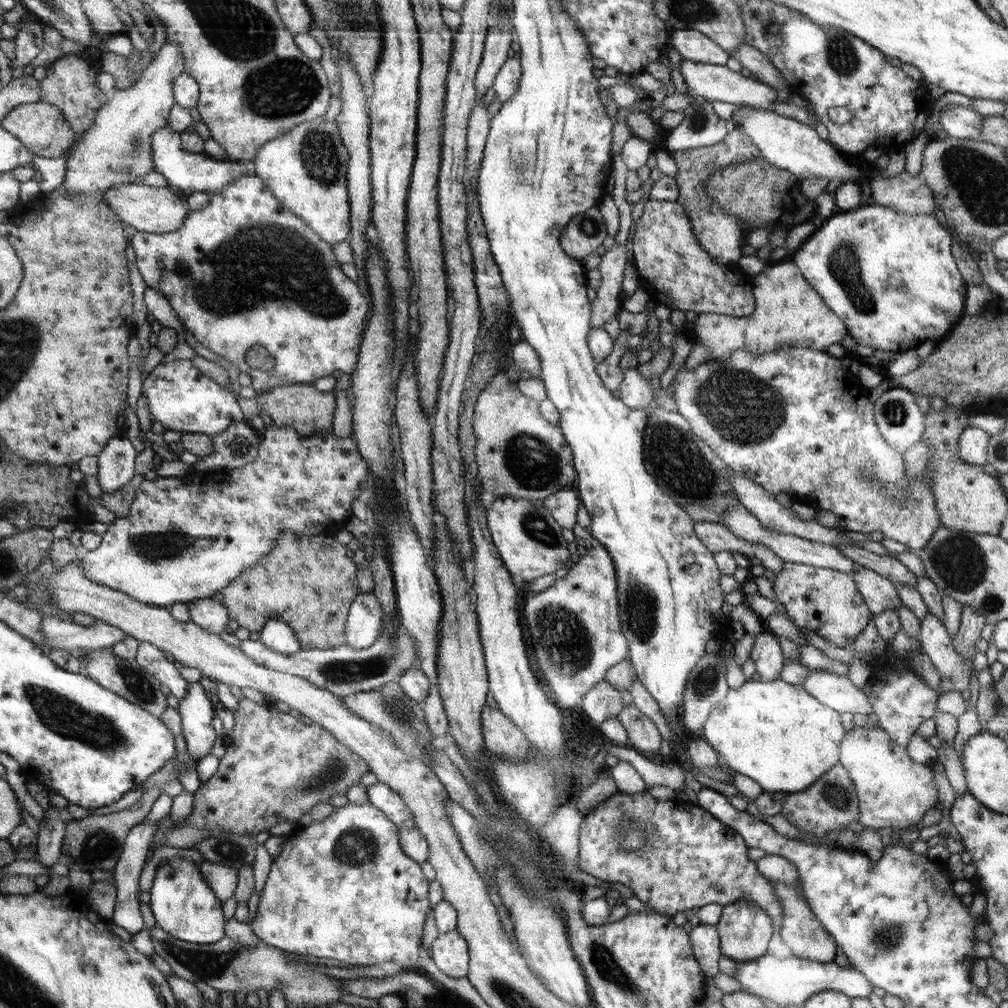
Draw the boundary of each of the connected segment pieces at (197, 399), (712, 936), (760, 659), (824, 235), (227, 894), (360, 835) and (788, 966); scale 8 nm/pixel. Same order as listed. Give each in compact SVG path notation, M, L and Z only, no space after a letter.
M175 360L164 364L164 366L159 364L142 381L142 392L147 399L153 420L159 422L165 429L213 437L215 434L224 433L233 423L246 420L240 406L240 400L234 398L229 390L221 386L221 383L198 371L198 367L194 367L194 363L190 360Z
M698 925L692 927L689 940L693 946L693 954L701 964L707 977L714 977L720 972L718 960L722 952L719 944L719 932L714 925Z
M762 630L758 633L750 657L754 661L762 681L779 680L780 671L788 660L782 655L782 649L780 649L778 639L776 640L776 635L768 630Z
M875 203L852 211L836 211L788 258L842 320L847 334L864 347L901 354L924 342L938 344L963 316L967 285L952 255L952 234L935 214L908 216Z
M203 861L198 865L198 870L217 897L222 899L222 902L234 896L237 880L237 871L234 868L224 864Z
M350 803L343 808L334 808L330 817L316 822L312 825L297 826L291 835L286 837L282 853L278 854L276 860L271 864L270 873L266 880L264 889L262 890L262 899L257 913L248 922L254 934L266 942L266 944L280 949L282 951L294 952L297 955L310 955L318 958L330 958L344 962L344 964L352 964L359 966L368 966L379 964L382 962L394 961L400 965L401 970L414 970L416 962L418 962L418 954L420 954L420 936L422 936L422 926L426 922L426 916L432 910L432 904L428 900L428 880L424 878L420 863L414 859L410 859L402 850L400 839L398 838L398 827L386 817L384 813L370 803L356 805Z
M764 956L752 962L740 962L733 974L742 985L746 993L764 1000L772 1000L778 1006L802 1006L814 994L825 990L836 990L840 993L854 997L869 997L874 986L867 981L861 972L851 964L842 960L820 963L818 961L802 960L802 958L784 958L778 960L774 956Z

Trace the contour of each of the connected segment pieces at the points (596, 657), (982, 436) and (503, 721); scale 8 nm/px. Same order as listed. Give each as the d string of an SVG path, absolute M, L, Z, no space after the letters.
M597 540L563 578L557 578L554 584L543 592L529 593L524 597L523 614L527 617L526 626L533 660L539 674L545 680L543 684L551 694L551 700L561 710L578 706L586 693L605 680L613 666L628 660L629 641L620 630L618 610L614 563L609 551Z
M966 425L958 441L960 460L970 466L986 465L990 437L985 430Z
M487 703L481 712L486 746L493 756L511 761L526 761L531 742L525 732L510 717Z

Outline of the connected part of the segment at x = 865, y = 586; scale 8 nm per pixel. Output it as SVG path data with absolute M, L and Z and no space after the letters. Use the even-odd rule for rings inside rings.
M857 564L852 577L872 615L886 610L897 611L902 607L897 588L877 572Z

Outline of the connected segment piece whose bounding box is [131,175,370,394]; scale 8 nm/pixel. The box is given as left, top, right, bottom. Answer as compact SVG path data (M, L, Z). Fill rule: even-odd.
M243 176L231 182L221 192L211 193L208 206L202 210L191 211L185 224L176 232L150 234L138 231L134 234L131 245L136 254L135 265L141 271L145 283L148 287L157 288L164 293L180 319L183 329L190 332L208 350L212 350L214 354L221 356L232 366L238 368L240 373L252 377L251 386L257 394L266 393L274 386L292 386L291 384L296 383L310 384L319 378L334 375L336 371L350 375L356 370L358 354L361 353L362 334L365 332L365 321L369 316L369 297L358 284L343 273L341 263L338 263L334 256L332 245L322 239L309 223L305 222L305 219L287 209L273 194L269 185L259 176ZM254 346L262 346L274 358L275 364L272 371L260 371L249 366L246 354Z

